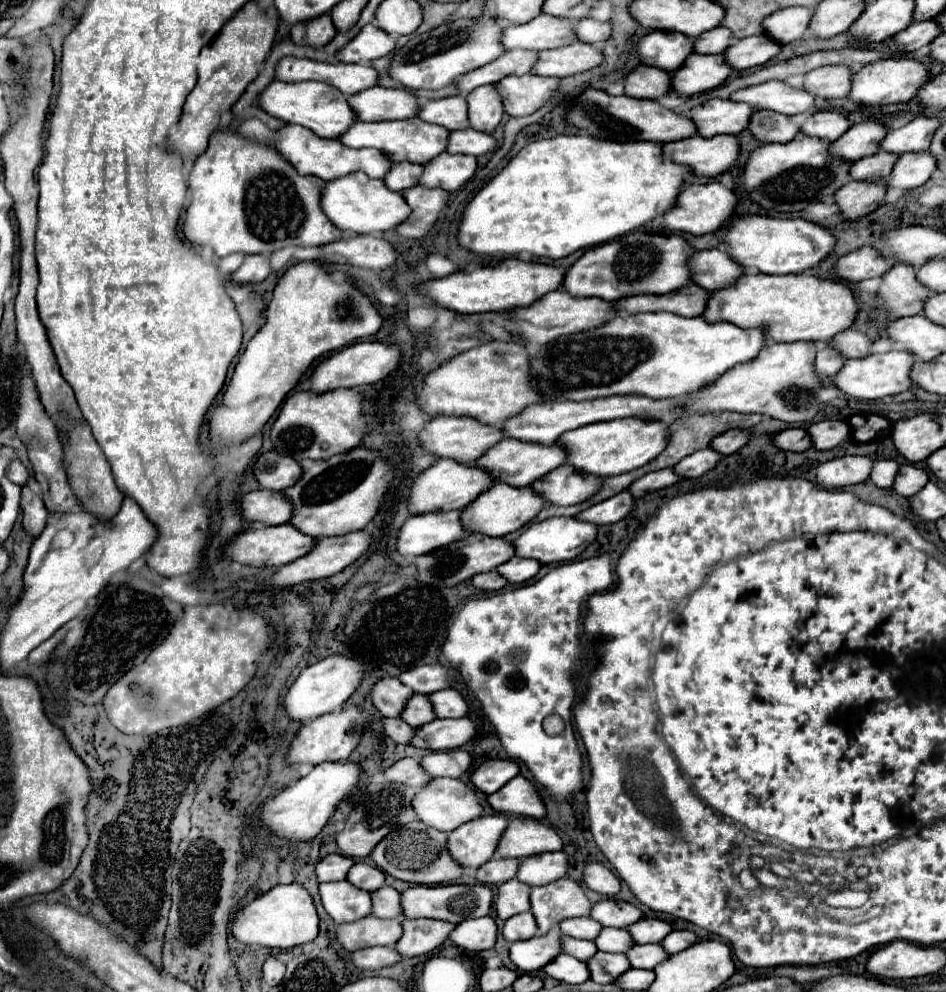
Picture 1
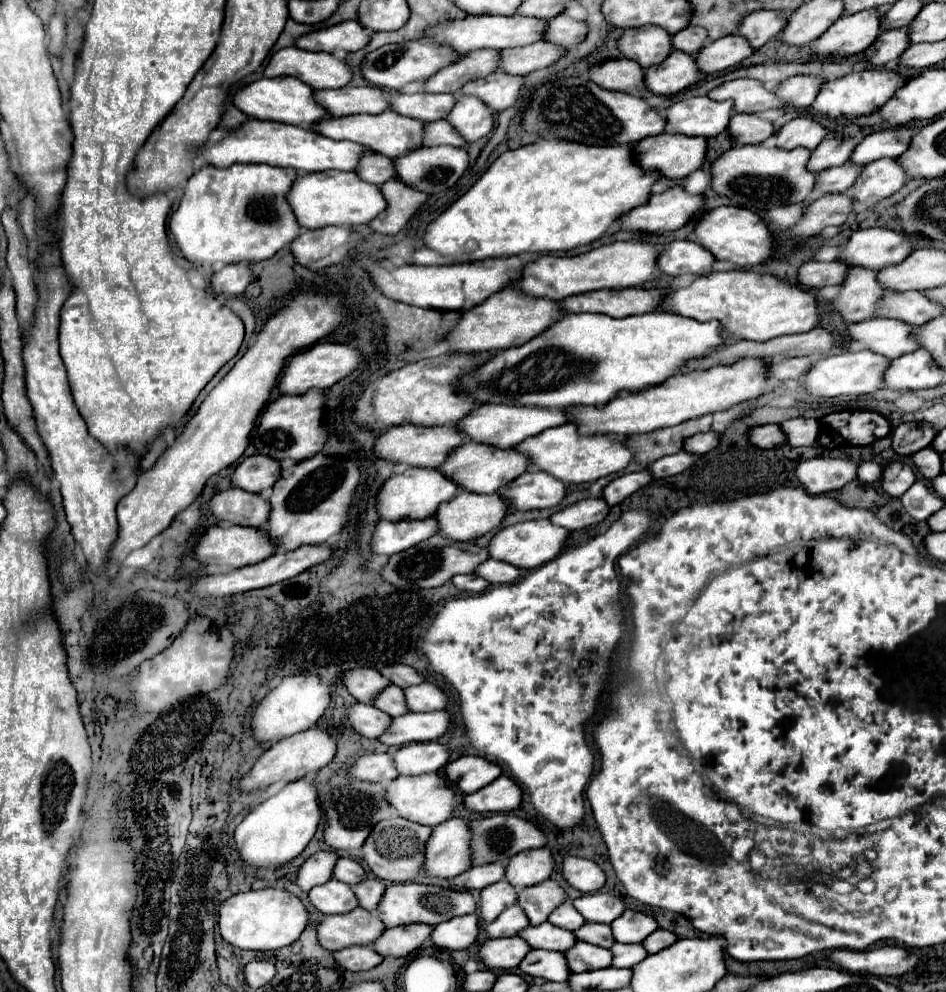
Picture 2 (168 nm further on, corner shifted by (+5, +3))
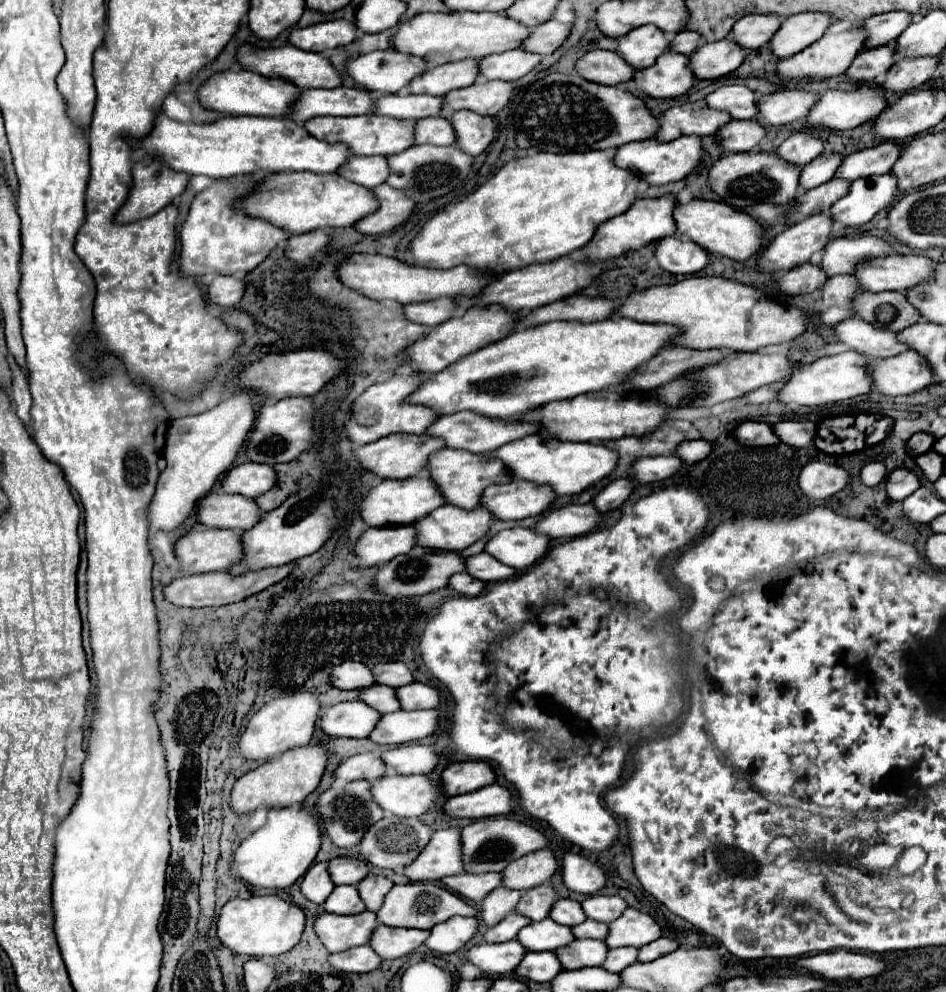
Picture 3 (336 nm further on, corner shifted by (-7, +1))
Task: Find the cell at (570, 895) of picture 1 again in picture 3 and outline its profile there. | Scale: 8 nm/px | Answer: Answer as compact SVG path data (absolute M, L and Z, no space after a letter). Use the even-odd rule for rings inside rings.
M542 884L542 886L536 886L536 888L530 888L522 894L522 900L516 908L518 914L530 918L530 920L544 920L550 916L550 910L552 910L552 904L558 900L560 896L556 894L554 886L552 884Z

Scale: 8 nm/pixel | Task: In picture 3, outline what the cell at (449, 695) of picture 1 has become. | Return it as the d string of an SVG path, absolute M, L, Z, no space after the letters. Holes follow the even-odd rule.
M422 682L396 688L396 696L404 710L428 710L440 706L440 692L434 686Z

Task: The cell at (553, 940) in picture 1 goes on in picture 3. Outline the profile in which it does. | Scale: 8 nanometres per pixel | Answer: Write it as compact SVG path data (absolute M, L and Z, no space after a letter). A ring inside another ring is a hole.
M510 940L504 944L474 946L468 950L466 958L488 974L510 974L518 968L526 952L528 950L518 940Z

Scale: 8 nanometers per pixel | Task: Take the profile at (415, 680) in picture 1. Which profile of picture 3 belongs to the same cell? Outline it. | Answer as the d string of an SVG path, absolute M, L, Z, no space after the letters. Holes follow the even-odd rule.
M384 662L384 664L376 664L372 668L376 682L378 684L386 684L386 686L404 686L410 682L416 682L412 672L408 670L408 666L404 662Z

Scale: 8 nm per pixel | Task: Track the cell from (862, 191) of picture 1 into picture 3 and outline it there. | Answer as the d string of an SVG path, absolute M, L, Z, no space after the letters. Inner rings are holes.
M828 212L812 214L806 220L788 226L762 252L758 260L760 270L778 272L808 262L812 254L820 252L822 246L826 244L826 236L830 236L832 226L834 220L828 216Z

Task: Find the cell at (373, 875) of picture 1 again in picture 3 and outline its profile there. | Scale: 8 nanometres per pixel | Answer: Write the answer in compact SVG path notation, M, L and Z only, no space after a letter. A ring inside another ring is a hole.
M350 856L330 860L328 872L330 872L334 884L358 884L360 880L364 880L364 876L370 874L368 864L364 860L350 858Z

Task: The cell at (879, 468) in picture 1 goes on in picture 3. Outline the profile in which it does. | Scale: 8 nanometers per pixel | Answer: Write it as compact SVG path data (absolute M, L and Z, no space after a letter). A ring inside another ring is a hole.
M870 462L862 468L860 478L866 486L878 486L886 478L886 466L882 462Z

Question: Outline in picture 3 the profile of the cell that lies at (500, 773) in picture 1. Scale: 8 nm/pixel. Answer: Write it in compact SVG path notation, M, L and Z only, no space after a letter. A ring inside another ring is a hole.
M466 760L450 764L442 772L444 790L448 796L456 794L468 794L474 790L480 790L484 786L490 786L496 782L496 772L488 762L480 760Z

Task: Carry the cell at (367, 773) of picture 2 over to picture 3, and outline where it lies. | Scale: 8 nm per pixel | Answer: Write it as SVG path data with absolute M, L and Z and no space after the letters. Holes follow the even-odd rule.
M372 752L350 756L336 770L336 778L342 778L346 782L352 782L352 780L370 780L372 782L384 774L390 774L388 766L384 764L384 760L380 760L378 754L372 754Z

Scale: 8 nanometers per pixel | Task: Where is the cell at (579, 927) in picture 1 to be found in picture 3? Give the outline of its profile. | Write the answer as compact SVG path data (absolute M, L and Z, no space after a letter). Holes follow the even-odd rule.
M560 898L560 900L554 904L554 908L552 908L552 912L550 912L550 918L552 918L554 922L558 922L558 924L564 924L564 926L570 926L570 928L572 928L572 926L584 922L588 916L584 914L580 902Z

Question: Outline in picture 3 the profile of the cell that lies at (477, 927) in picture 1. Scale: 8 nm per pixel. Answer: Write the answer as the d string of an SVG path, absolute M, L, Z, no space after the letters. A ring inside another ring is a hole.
M452 916L430 930L426 946L438 954L452 954L466 946L478 932L478 918Z

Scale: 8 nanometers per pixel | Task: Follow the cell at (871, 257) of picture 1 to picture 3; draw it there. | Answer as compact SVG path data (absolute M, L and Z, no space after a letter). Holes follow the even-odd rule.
M800 264L790 272L782 274L776 282L778 290L788 296L802 296L814 290L820 290L826 284L828 276L824 276L824 268L820 264Z

